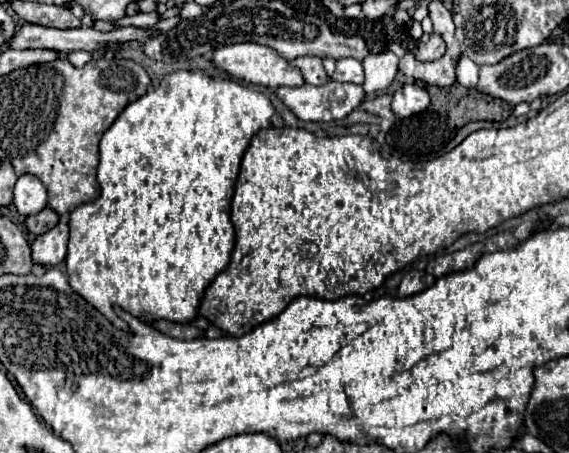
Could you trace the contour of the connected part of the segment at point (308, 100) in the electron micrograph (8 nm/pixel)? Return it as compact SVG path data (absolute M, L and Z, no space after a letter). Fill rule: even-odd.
M354 83L278 87L276 97L302 121L344 119L364 101L364 89Z

